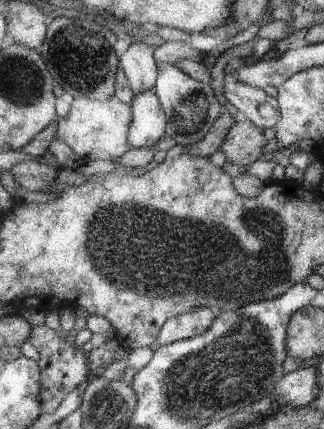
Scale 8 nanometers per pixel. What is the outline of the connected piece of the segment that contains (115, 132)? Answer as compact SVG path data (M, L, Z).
M116 94L108 101L87 99L85 97L76 97L71 102L69 112L65 118L57 118L56 136L61 138L73 152L77 154L81 163L89 160L117 160L125 152L131 150L130 126L134 117L134 110L130 104L123 102Z

